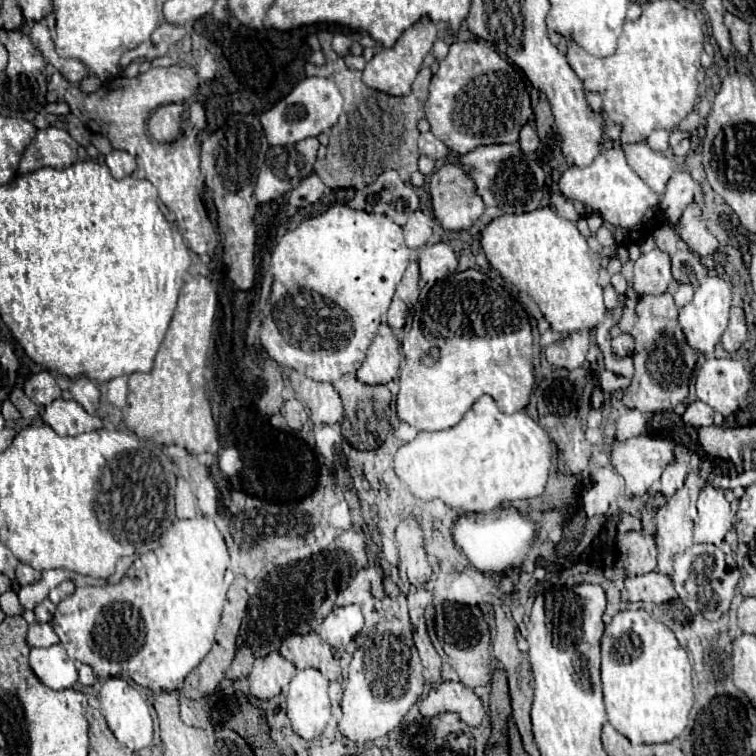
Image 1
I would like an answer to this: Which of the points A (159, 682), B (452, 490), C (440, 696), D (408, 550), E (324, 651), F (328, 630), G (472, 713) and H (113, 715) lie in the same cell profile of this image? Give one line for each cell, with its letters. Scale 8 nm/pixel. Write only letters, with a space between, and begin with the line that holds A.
A
B
C G
D
E
F
H

